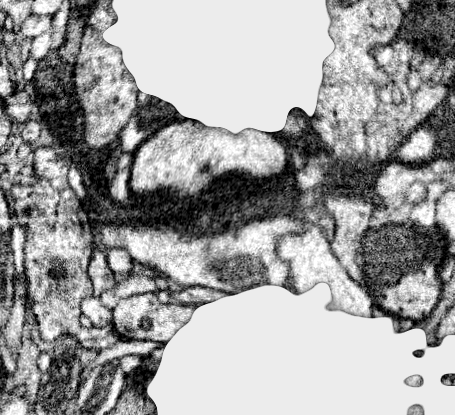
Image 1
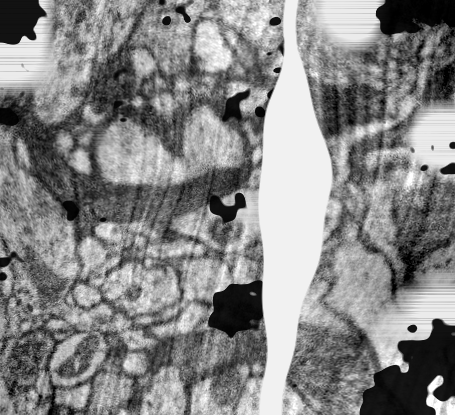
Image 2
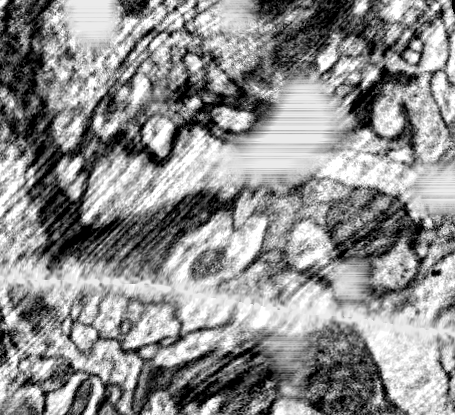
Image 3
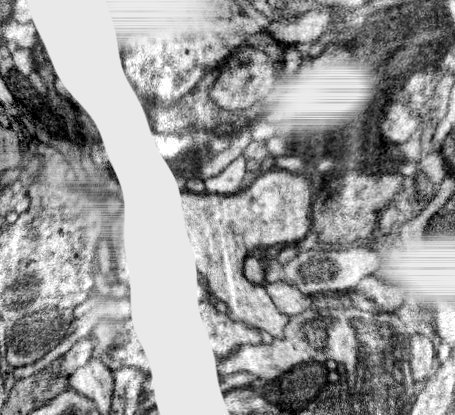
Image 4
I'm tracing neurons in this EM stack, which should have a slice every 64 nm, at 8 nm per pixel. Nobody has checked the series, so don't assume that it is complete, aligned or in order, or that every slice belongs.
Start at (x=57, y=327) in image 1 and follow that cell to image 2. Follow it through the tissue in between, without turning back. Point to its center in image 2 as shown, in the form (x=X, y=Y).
(x=38, y=230)

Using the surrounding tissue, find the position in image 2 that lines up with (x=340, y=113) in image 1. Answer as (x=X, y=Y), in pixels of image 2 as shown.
(x=336, y=85)

